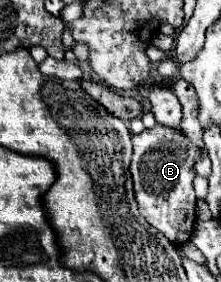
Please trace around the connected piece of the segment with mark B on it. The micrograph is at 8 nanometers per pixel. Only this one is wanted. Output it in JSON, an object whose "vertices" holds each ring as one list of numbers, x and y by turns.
{"vertices":[[162,125,132,135,132,145,134,155,130,173,134,179,134,195,142,217,152,227,162,231,174,245,184,245,190,241,196,225,196,193,192,181,196,175,194,161,200,153,198,147,178,129,162,129]]}

